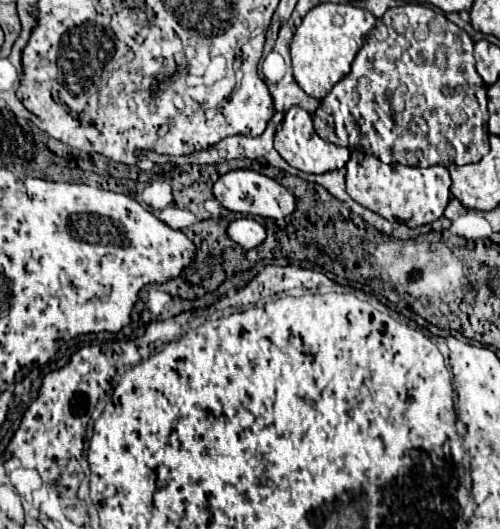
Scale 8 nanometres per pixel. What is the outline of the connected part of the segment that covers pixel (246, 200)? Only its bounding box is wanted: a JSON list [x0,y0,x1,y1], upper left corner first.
[213,170,295,218]

